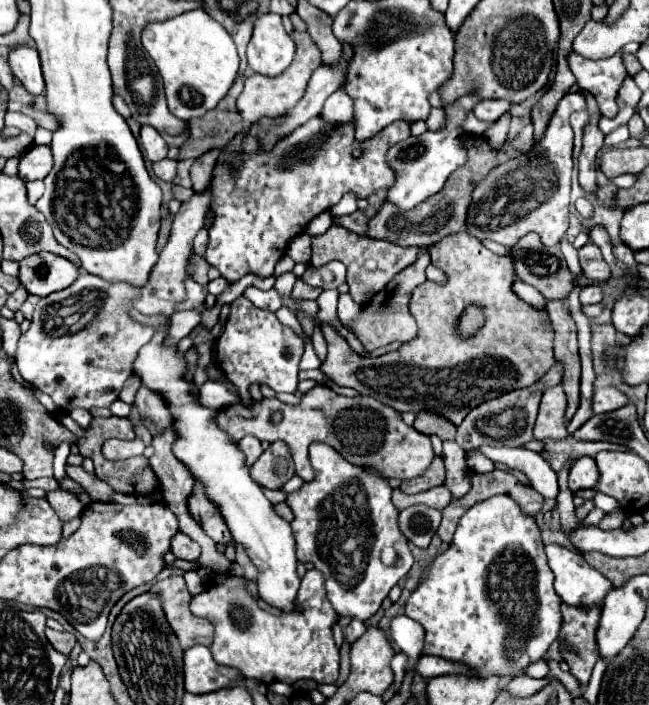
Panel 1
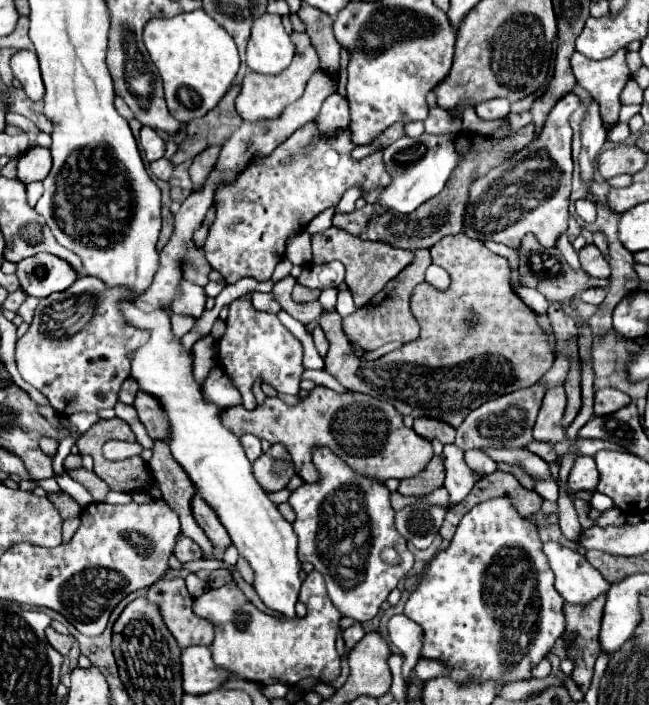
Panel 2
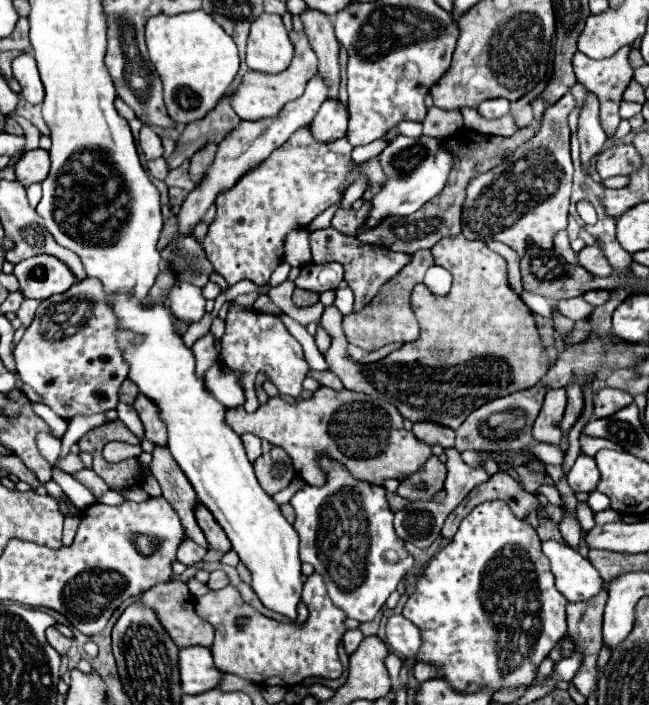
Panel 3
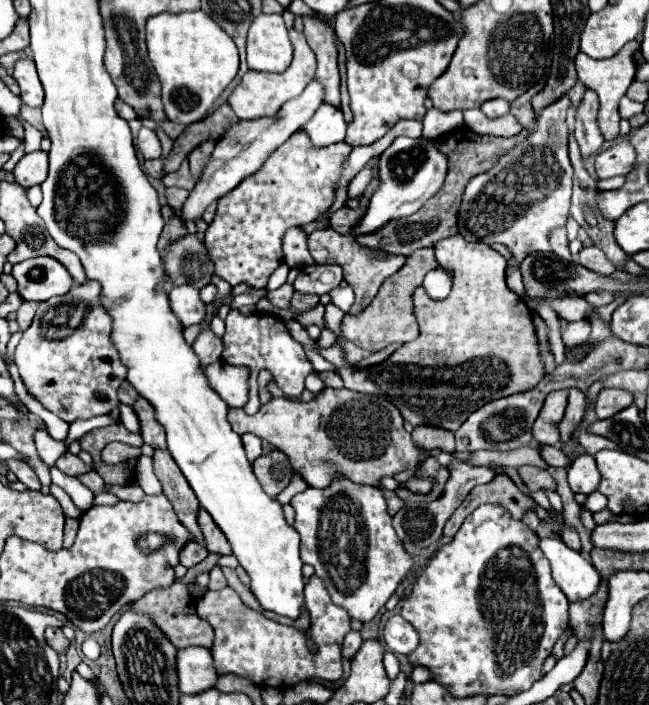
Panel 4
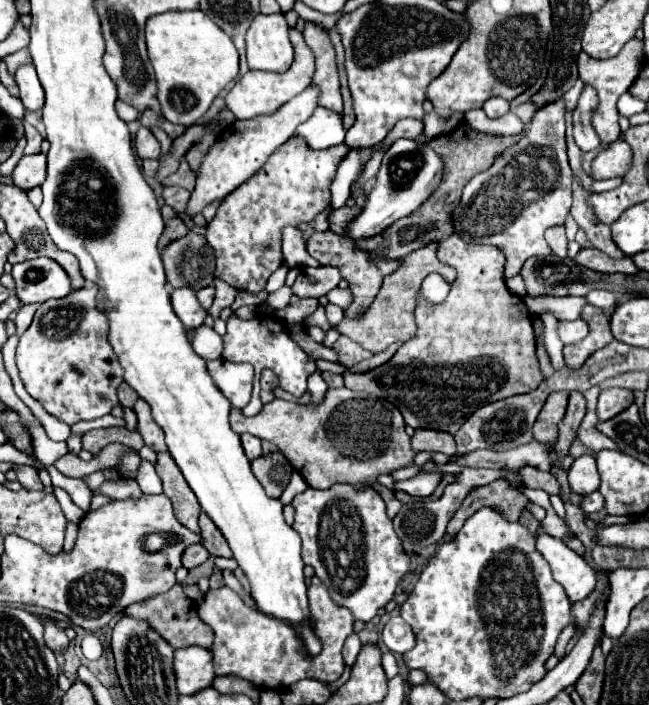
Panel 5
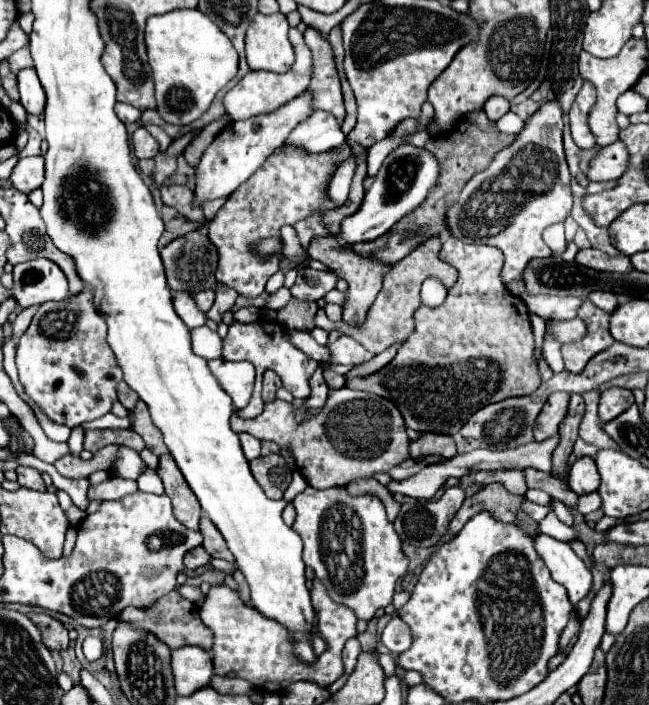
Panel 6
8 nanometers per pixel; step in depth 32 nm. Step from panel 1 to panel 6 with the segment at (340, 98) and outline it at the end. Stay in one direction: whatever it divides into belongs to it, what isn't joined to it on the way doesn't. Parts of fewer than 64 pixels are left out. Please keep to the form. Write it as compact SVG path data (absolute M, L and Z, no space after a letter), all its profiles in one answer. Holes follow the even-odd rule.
M316 110L310 118L292 130L286 144L294 144L306 152L324 152L344 144L344 140L346 136L342 132L342 126L336 124L336 118L328 116L328 112Z

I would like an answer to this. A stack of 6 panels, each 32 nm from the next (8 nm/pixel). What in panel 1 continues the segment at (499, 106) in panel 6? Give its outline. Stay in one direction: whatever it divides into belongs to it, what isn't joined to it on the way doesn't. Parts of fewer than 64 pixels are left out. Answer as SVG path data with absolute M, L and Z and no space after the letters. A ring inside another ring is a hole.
M482 100L474 106L474 116L480 120L480 122L486 122L486 124L492 124L496 122L506 110L510 108L510 102L508 100Z

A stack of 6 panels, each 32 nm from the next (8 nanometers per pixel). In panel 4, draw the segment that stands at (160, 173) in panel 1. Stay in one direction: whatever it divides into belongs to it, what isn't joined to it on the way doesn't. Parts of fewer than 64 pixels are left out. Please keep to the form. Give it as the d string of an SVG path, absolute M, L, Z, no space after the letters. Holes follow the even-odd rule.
M158 158L158 160L146 160L146 162L144 162L144 172L146 172L148 176L162 178L162 176L164 176L164 164L162 164L162 160L160 160L160 158Z

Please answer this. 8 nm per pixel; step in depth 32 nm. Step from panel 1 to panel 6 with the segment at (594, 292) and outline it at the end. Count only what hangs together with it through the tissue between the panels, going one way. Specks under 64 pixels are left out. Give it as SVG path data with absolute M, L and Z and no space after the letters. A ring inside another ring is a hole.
M596 290L596 292L590 292L588 294L588 300L592 304L596 304L598 308L606 310L606 312L612 312L616 306L618 306L618 300L612 292L604 292L604 290Z

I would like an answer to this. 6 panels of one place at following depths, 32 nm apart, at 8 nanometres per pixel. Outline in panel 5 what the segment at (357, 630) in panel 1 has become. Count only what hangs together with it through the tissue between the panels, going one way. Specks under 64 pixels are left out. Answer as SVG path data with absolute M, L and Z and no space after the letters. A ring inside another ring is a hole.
M352 632L352 636L348 636L348 640L344 642L344 648L342 648L342 656L344 656L344 662L346 662L348 666L354 664L354 660L356 660L360 648L362 648L362 642L360 642L358 634Z

